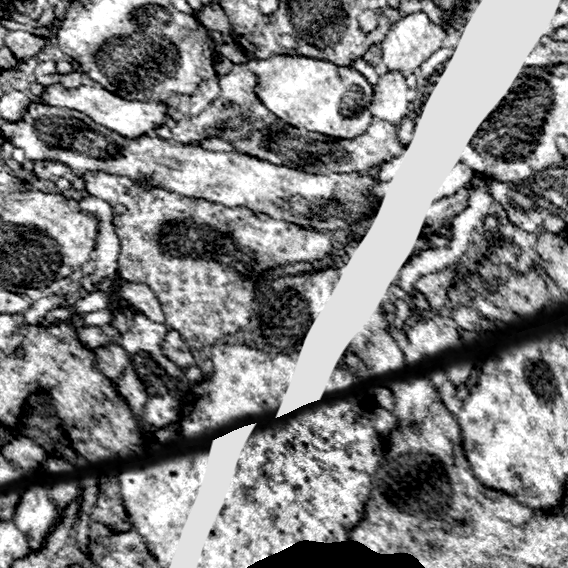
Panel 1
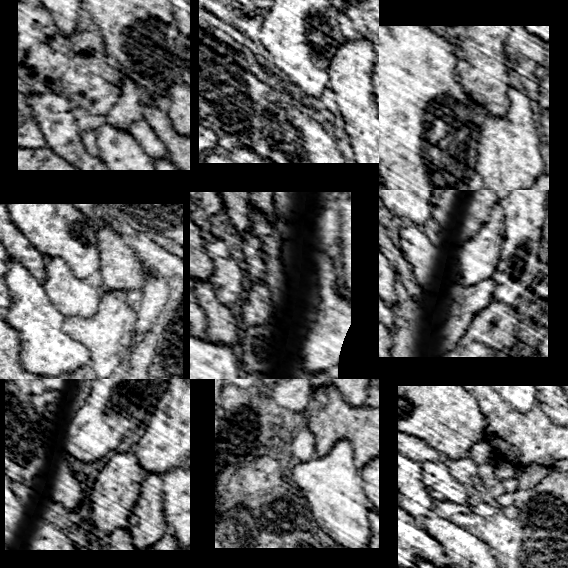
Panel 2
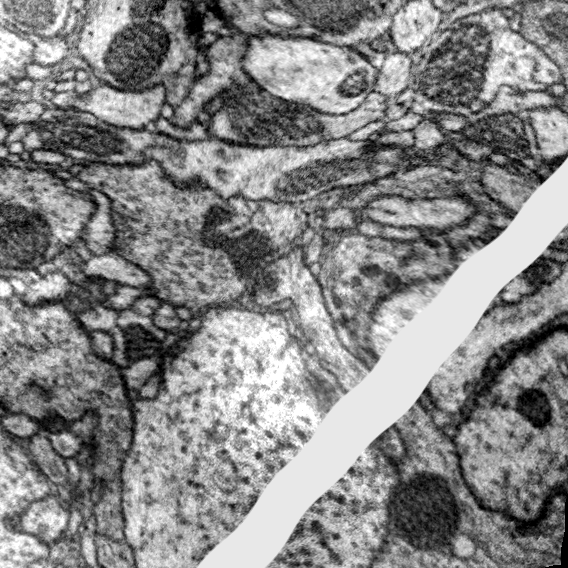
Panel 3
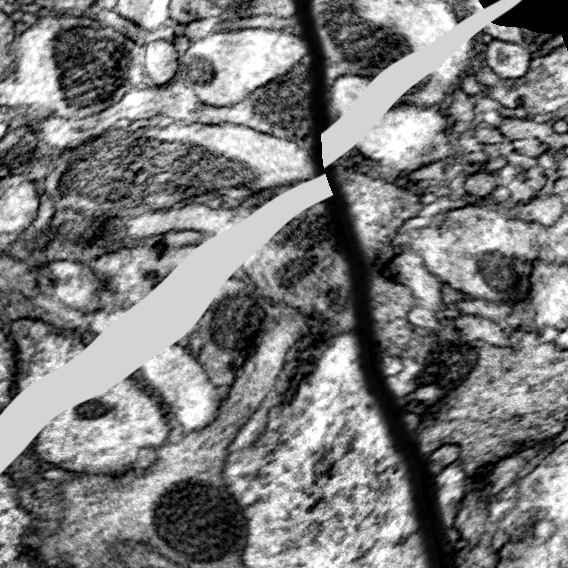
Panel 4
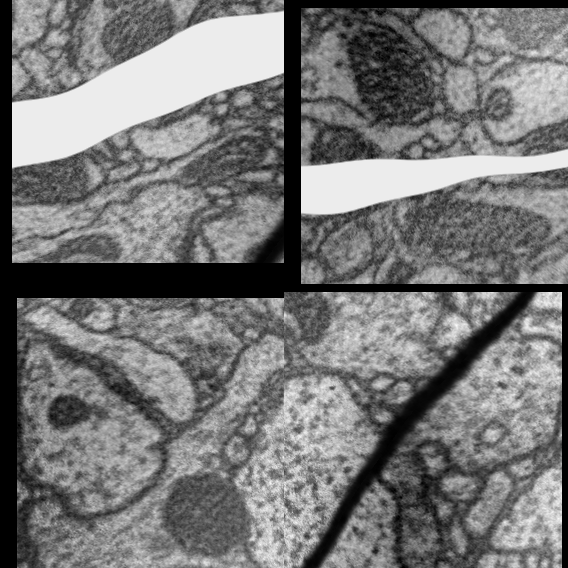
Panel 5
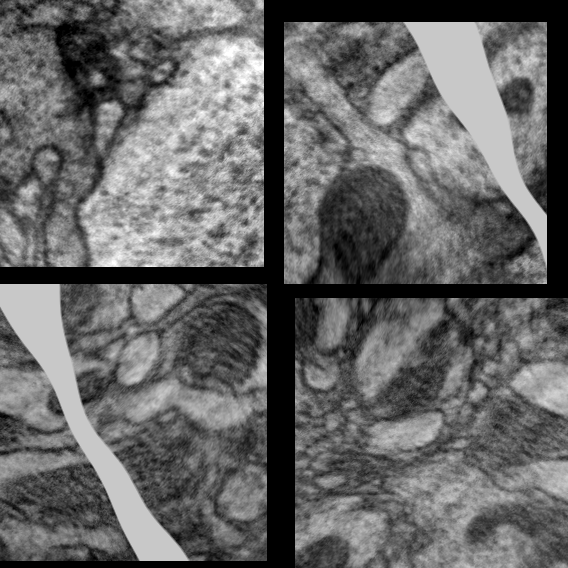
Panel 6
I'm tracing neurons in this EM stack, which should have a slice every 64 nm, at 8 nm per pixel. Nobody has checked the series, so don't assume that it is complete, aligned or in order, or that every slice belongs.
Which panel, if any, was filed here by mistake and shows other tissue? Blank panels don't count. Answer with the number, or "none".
2

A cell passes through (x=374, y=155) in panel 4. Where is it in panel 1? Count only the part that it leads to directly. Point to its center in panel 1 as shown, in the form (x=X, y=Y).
(x=131, y=119)

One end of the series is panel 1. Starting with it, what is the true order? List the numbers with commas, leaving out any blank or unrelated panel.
1, 3, 5, 6, 4

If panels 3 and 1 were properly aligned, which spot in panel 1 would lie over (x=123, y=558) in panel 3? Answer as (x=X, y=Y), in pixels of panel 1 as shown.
(x=124, y=550)

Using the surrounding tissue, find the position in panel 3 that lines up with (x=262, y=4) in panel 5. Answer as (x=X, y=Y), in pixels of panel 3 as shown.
(x=34, y=62)

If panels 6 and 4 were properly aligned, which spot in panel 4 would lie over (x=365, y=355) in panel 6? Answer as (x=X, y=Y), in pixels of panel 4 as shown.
(x=443, y=17)

